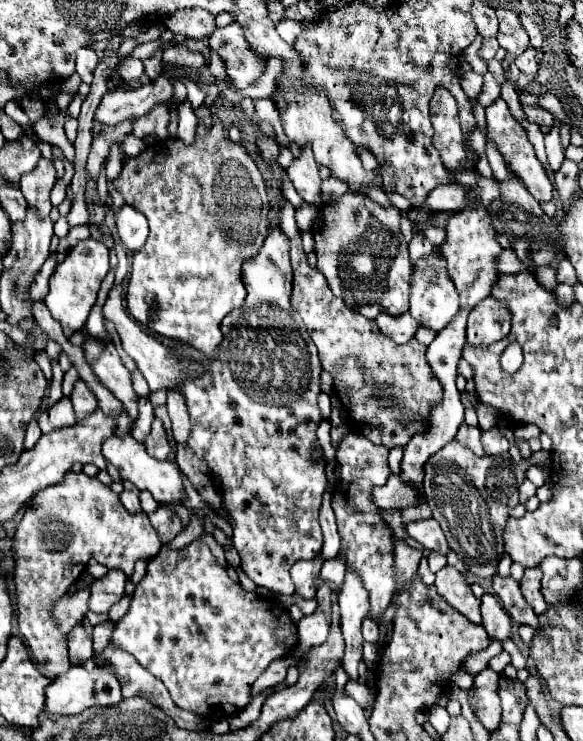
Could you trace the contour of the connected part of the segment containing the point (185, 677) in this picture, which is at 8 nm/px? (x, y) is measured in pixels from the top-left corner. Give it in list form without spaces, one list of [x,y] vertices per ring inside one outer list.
[[[194,539],[184,549],[162,545],[158,555],[148,561],[146,575],[134,589],[130,609],[120,621],[116,621],[110,639],[110,645],[128,651],[142,667],[158,677],[168,687],[178,707],[208,719],[222,719],[244,709],[248,705],[250,685],[256,677],[270,661],[286,657],[296,643],[298,631],[290,613],[282,605],[280,609],[276,605],[274,613],[268,599],[248,593],[240,583],[234,583],[202,539]]]

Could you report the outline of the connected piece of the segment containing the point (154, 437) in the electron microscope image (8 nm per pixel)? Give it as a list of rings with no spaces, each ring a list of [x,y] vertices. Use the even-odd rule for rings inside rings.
[[[154,419],[152,423],[152,431],[144,441],[146,451],[156,457],[156,459],[168,459],[172,453],[172,445],[166,441],[166,429],[162,427],[162,423],[158,423],[158,419]]]

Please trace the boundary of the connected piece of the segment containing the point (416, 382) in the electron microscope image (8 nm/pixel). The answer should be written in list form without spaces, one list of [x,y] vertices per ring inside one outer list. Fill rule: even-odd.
[[[280,201],[282,219],[280,227],[290,237],[290,259],[294,269],[294,295],[292,309],[304,319],[312,341],[318,347],[322,369],[332,373],[334,389],[344,405],[350,421],[358,427],[372,443],[392,447],[404,447],[408,437],[414,433],[414,423],[424,425],[432,403],[442,399],[442,387],[426,363],[426,347],[416,339],[404,345],[388,341],[378,329],[376,321],[346,309],[344,301],[332,295],[326,277],[312,269],[302,251],[302,239],[294,221],[294,207],[288,201]]]

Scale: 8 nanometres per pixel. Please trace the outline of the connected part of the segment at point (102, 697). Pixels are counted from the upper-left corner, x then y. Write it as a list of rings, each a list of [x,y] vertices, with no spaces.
[[[70,667],[66,673],[58,675],[48,687],[46,687],[46,703],[44,711],[50,717],[70,717],[86,711],[94,705],[118,705],[122,701],[120,695],[120,683],[112,675],[104,673],[102,669],[86,671],[84,667]]]

